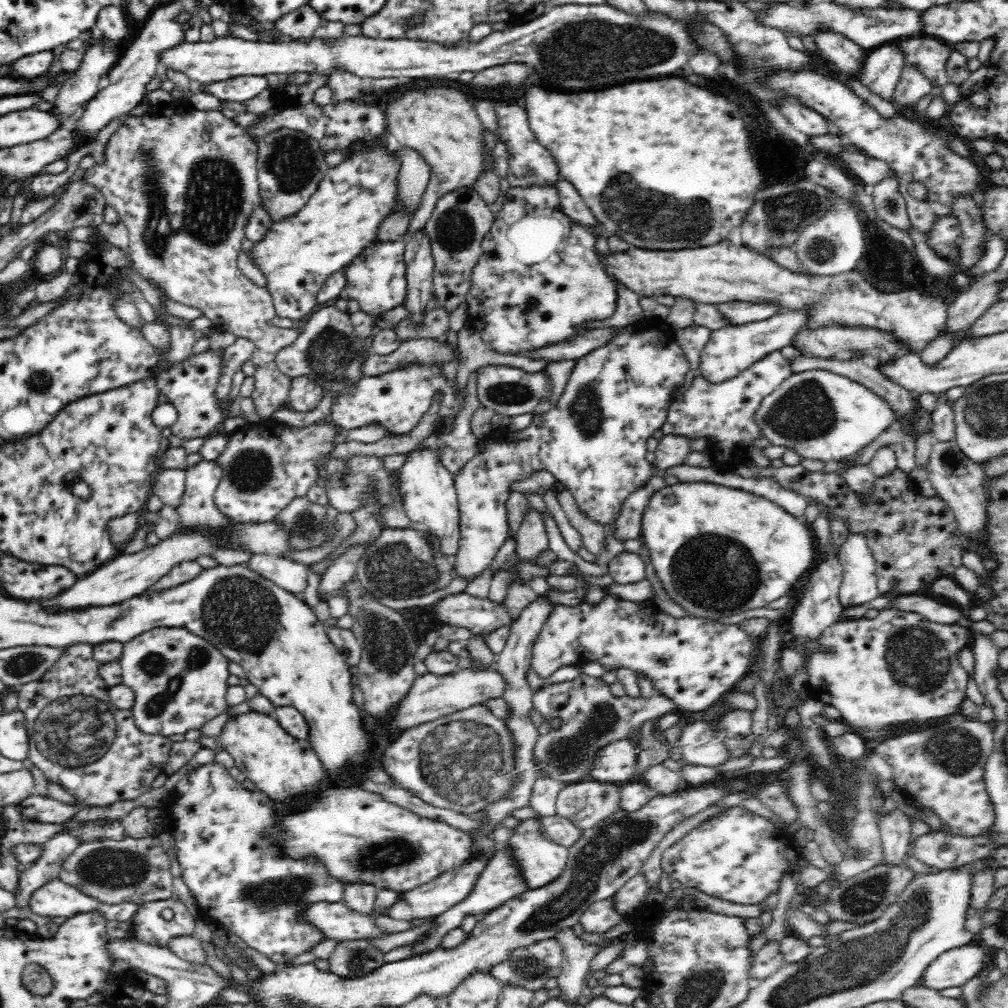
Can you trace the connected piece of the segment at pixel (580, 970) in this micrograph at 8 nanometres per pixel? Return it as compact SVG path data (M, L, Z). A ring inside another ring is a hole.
M566 928L556 934L556 941L562 945L564 960L561 972L557 976L560 988L559 998L568 1004L576 1004L574 1000L580 998L582 987L586 981L586 974L598 947L584 942L574 935L572 928Z

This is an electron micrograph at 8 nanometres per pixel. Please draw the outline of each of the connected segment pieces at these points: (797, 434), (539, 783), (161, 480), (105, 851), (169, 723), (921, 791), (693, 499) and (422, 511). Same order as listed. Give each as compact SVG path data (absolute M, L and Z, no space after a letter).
M812 369L801 373L792 373L774 392L767 394L753 416L762 437L768 438L771 445L785 446L801 458L823 460L824 462L841 462L844 458L854 456L874 442L891 424L897 422L892 407L886 399L880 397L854 379L846 378L828 370Z
M537 770L538 777L530 793L529 806L539 817L554 816L557 814L556 801L558 793L565 787L564 783L545 776Z
M164 468L163 471L155 474L151 487L152 494L158 496L166 506L176 509L184 494L184 482L185 470Z
M156 834L142 838L127 836L120 841L86 841L64 860L57 878L75 886L82 894L108 905L134 903L142 906L153 901L167 900L174 892L170 859Z
M161 627L140 634L123 646L119 662L122 670L121 684L135 693L135 704L131 711L140 732L169 737L172 734L185 734L188 730L200 730L205 722L226 712L230 705L226 703L230 661L210 642L186 628Z
M961 713L942 717L938 722L922 732L890 738L878 744L875 753L892 767L896 788L939 816L947 826L944 833L965 837L982 835L996 818L984 784L984 764L994 748L994 723L968 720Z
M679 482L675 485L667 485L662 490L658 490L648 500L642 516L640 536L642 536L644 545L650 551L650 560L655 573L661 580L666 594L674 602L682 606L688 615L693 617L716 621L721 617L736 616L736 614L742 614L742 612L747 610L765 607L770 602L791 594L794 588L799 585L800 578L803 578L809 571L814 570L815 564L820 562L810 524L806 523L803 518L797 519L794 515L786 512L782 507L767 498L746 492L745 490L738 490L734 487L722 486L712 482Z
M418 445L408 452L399 468L399 487L402 506L408 518L416 527L438 537L440 551L453 557L458 552L460 542L457 490L454 474L444 468L438 451Z

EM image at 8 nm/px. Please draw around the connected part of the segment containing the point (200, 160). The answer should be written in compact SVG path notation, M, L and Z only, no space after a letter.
M191 107L180 109L178 113L174 113L174 110L166 110L166 114L138 114L138 116L126 117L124 123L118 126L118 130L111 135L111 138L106 146L105 150L106 162L102 165L95 164L94 167L89 170L85 170L86 173L83 179L89 184L92 184L95 188L98 188L102 194L106 197L106 203L108 206L116 209L118 212L120 222L126 226L129 234L129 250L130 257L132 257L132 264L135 270L138 270L142 277L148 281L152 281L152 284L158 288L163 298L174 300L174 302L180 302L184 306L193 306L201 310L202 316L209 318L213 324L220 322L224 324L224 331L232 332L234 336L240 336L240 338L247 338L255 344L255 350L250 358L255 366L254 380L255 389L250 398L255 404L255 408L259 416L263 419L270 418L276 411L283 408L289 397L291 389L291 378L282 374L282 371L278 368L276 361L276 354L278 350L282 350L284 346L290 346L292 342L298 338L298 330L291 328L279 328L272 325L272 319L277 315L275 306L273 303L272 295L269 294L267 288L260 288L242 274L240 268L238 268L238 254L242 252L242 240L244 240L244 226L248 224L250 220L250 214L254 214L257 207L261 204L261 198L259 195L259 183L258 183L258 146L253 139L248 135L245 126L240 126L234 119L226 117L222 111L202 111Z

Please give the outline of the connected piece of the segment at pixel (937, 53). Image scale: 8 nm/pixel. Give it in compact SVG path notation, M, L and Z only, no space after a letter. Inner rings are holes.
M925 35L912 36L897 42L904 53L904 66L914 65L932 86L943 87L949 83L946 62L952 50L945 42Z

